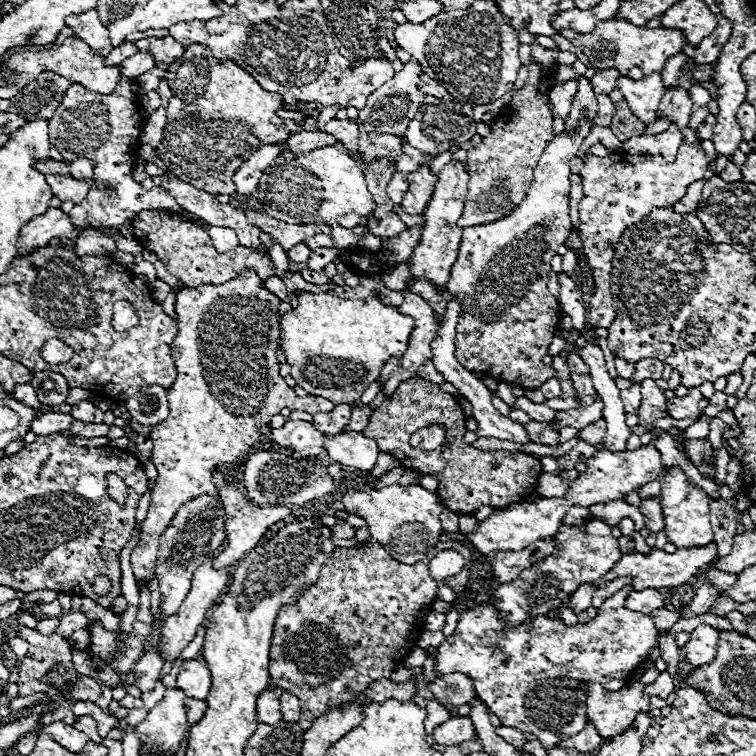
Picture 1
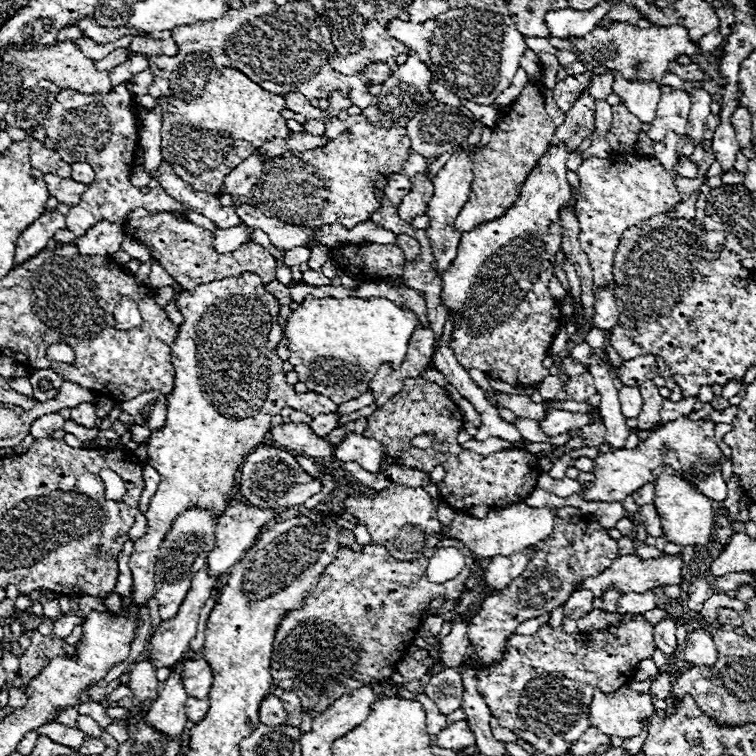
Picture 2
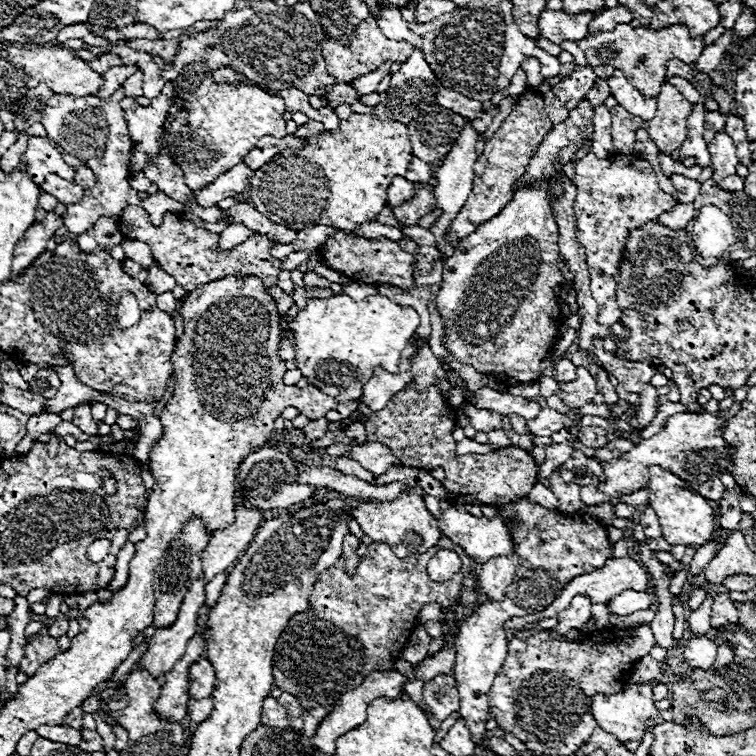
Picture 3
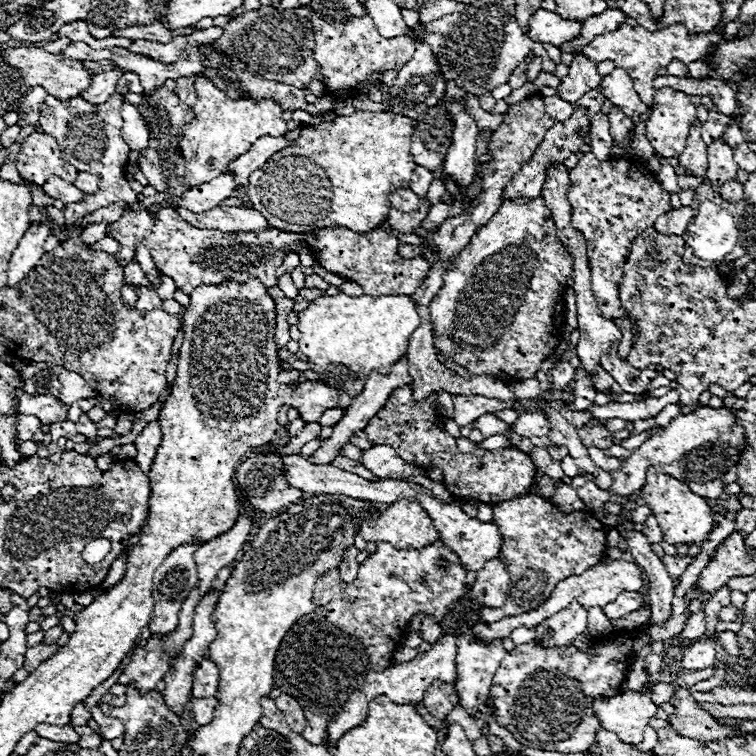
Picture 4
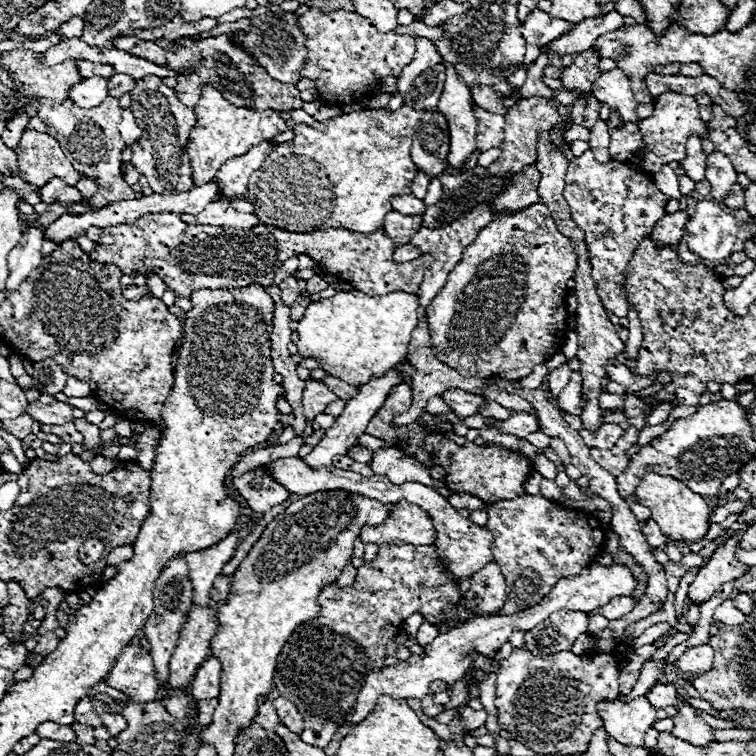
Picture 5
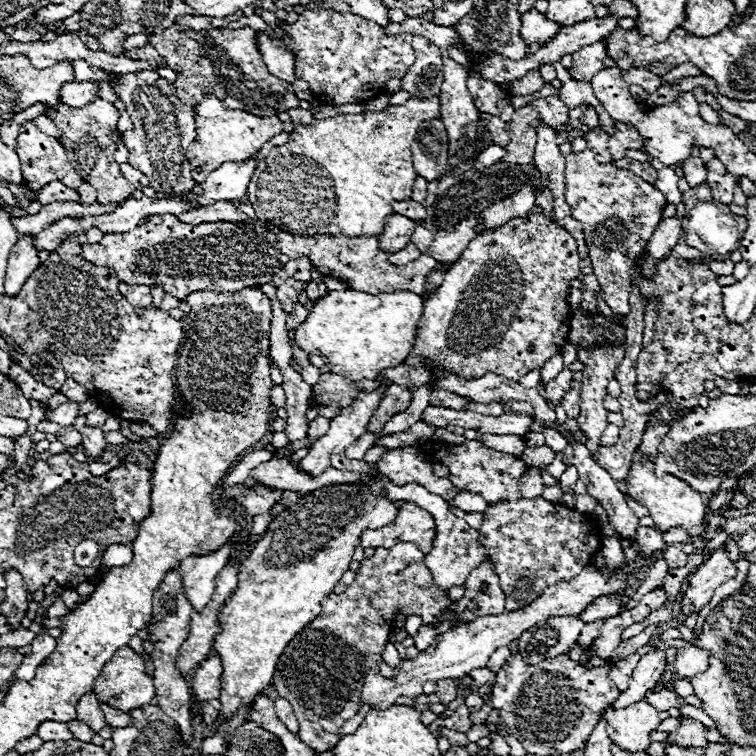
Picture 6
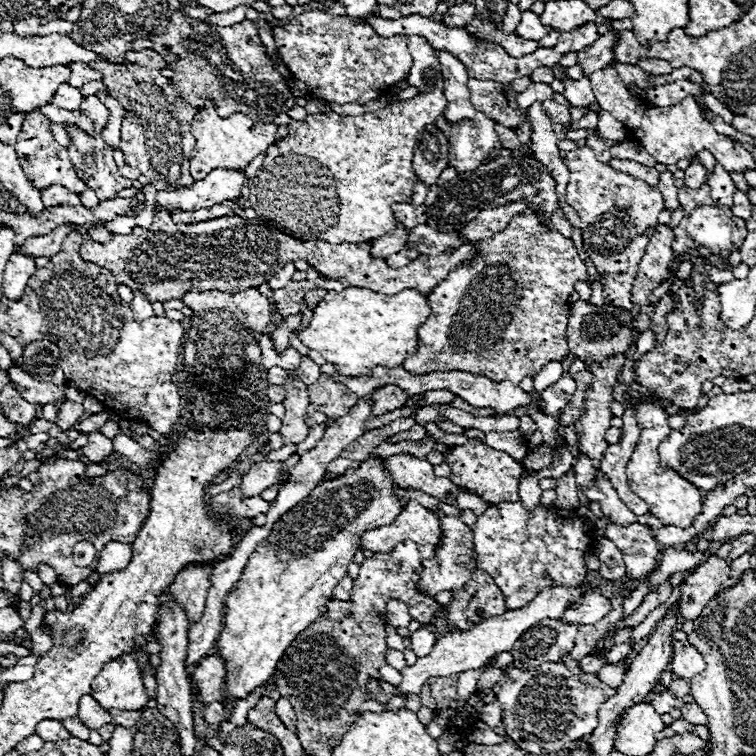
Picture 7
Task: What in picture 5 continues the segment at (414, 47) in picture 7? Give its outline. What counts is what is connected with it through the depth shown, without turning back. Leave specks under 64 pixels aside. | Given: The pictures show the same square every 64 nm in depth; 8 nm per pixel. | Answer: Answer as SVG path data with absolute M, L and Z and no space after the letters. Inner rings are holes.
M416 38L416 56L398 76L396 92L406 106L436 108L444 88L444 64L428 38Z

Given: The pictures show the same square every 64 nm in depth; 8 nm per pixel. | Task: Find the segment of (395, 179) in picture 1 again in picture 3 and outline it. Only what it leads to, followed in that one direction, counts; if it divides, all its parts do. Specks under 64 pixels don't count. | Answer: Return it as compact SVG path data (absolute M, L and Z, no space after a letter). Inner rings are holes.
M396 176L388 186L388 204L394 208L400 206L404 200L408 200L408 196L412 196L412 192L414 192L414 184L402 176Z

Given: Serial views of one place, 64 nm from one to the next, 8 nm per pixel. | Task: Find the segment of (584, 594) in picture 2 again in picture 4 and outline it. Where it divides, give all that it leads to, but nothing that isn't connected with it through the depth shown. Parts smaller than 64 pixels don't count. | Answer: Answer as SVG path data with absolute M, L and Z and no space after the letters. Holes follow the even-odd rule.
M572 602L564 612L550 616L544 624L536 626L536 640L548 646L568 646L578 634L584 634L588 626L588 610L580 602Z

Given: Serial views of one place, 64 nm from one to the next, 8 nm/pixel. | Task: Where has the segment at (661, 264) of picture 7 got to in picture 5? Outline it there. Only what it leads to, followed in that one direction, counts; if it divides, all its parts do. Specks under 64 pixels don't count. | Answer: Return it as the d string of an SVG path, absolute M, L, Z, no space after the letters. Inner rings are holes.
M678 210L674 214L666 214L662 220L656 222L656 228L652 230L652 240L656 240L660 246L678 244L684 236L684 228L688 222L688 212Z

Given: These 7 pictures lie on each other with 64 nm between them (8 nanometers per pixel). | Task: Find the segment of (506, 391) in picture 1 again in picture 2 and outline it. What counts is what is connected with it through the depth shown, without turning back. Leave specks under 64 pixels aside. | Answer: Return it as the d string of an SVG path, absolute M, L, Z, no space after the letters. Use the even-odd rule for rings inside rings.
M470 369L468 370L468 373L470 374L470 377L474 380L474 382L476 382L478 386L480 386L480 388L489 393L498 393L489 386L489 378L487 374L476 369Z

